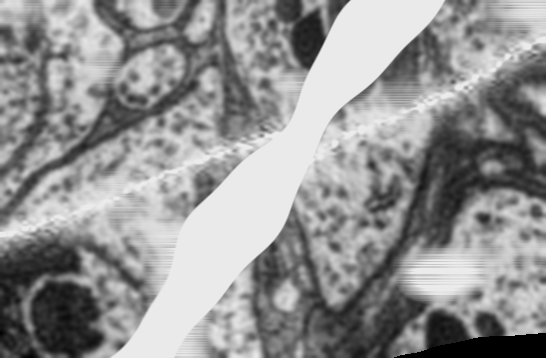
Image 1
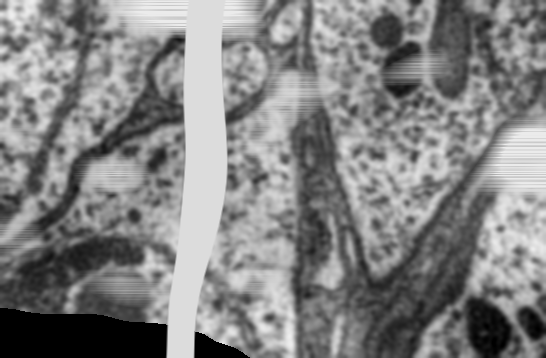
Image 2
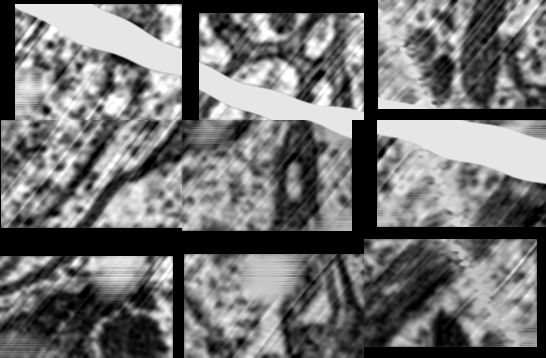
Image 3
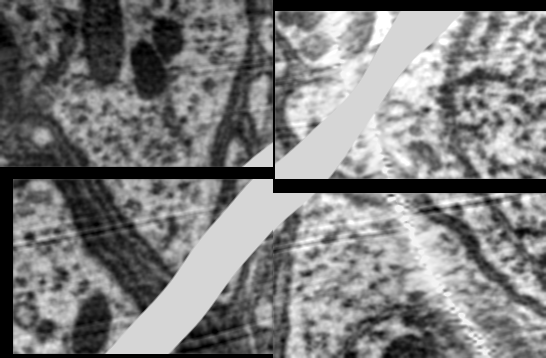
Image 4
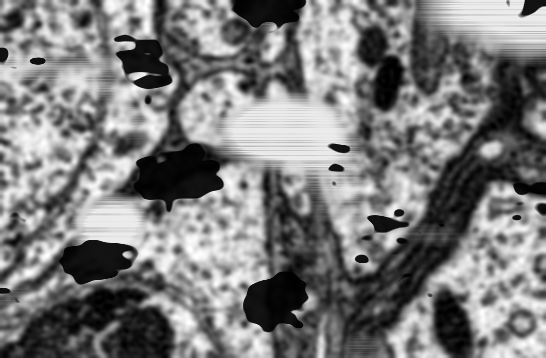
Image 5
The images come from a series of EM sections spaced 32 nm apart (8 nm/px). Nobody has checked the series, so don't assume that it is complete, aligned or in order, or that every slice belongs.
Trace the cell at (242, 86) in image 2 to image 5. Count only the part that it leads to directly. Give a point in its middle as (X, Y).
(217, 109)

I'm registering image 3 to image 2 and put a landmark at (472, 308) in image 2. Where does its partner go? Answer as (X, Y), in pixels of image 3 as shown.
(441, 329)

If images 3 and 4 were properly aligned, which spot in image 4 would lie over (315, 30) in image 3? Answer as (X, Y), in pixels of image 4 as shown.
(280, 56)

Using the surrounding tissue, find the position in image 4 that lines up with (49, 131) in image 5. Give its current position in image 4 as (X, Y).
(502, 139)

